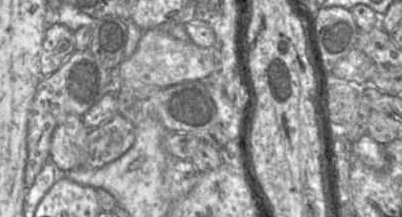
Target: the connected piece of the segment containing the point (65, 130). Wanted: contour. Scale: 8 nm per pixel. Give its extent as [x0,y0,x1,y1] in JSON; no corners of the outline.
[50,116,89,171]

